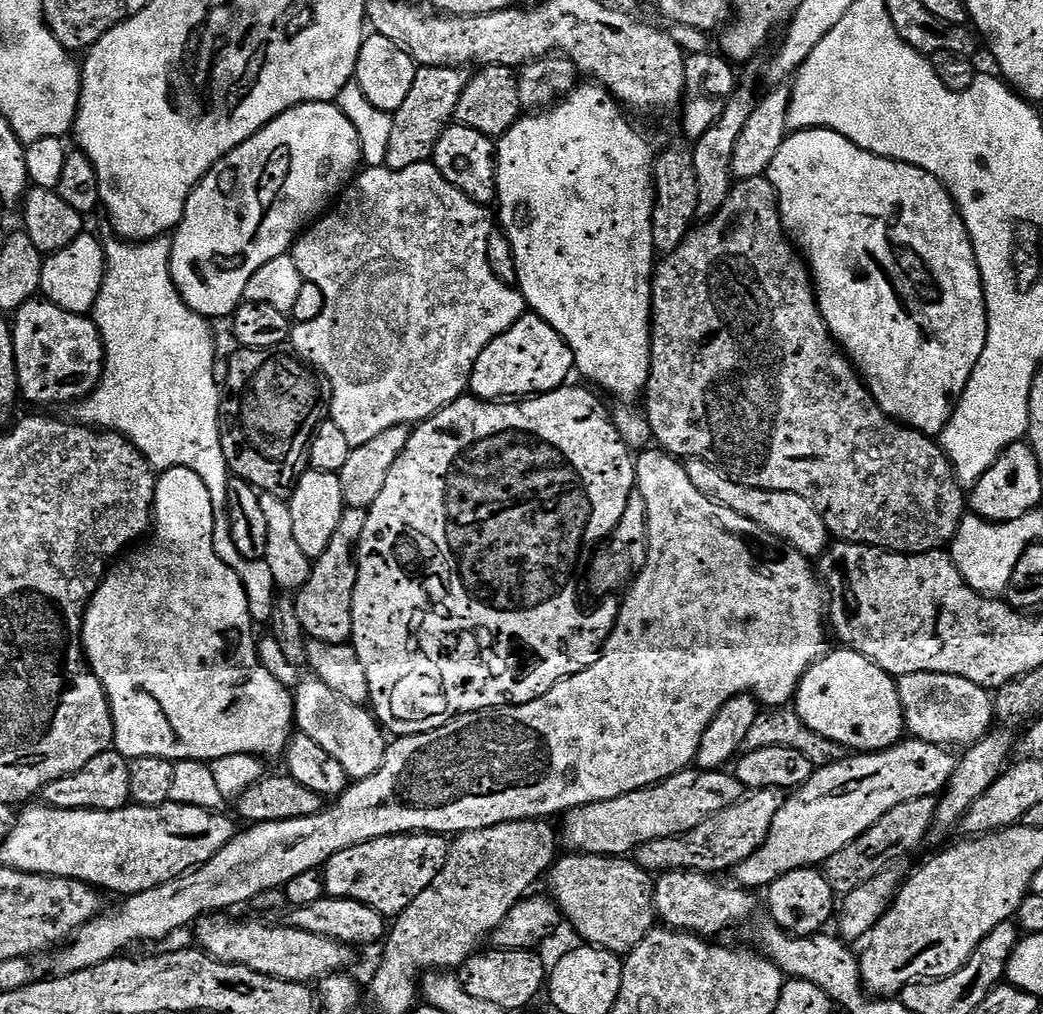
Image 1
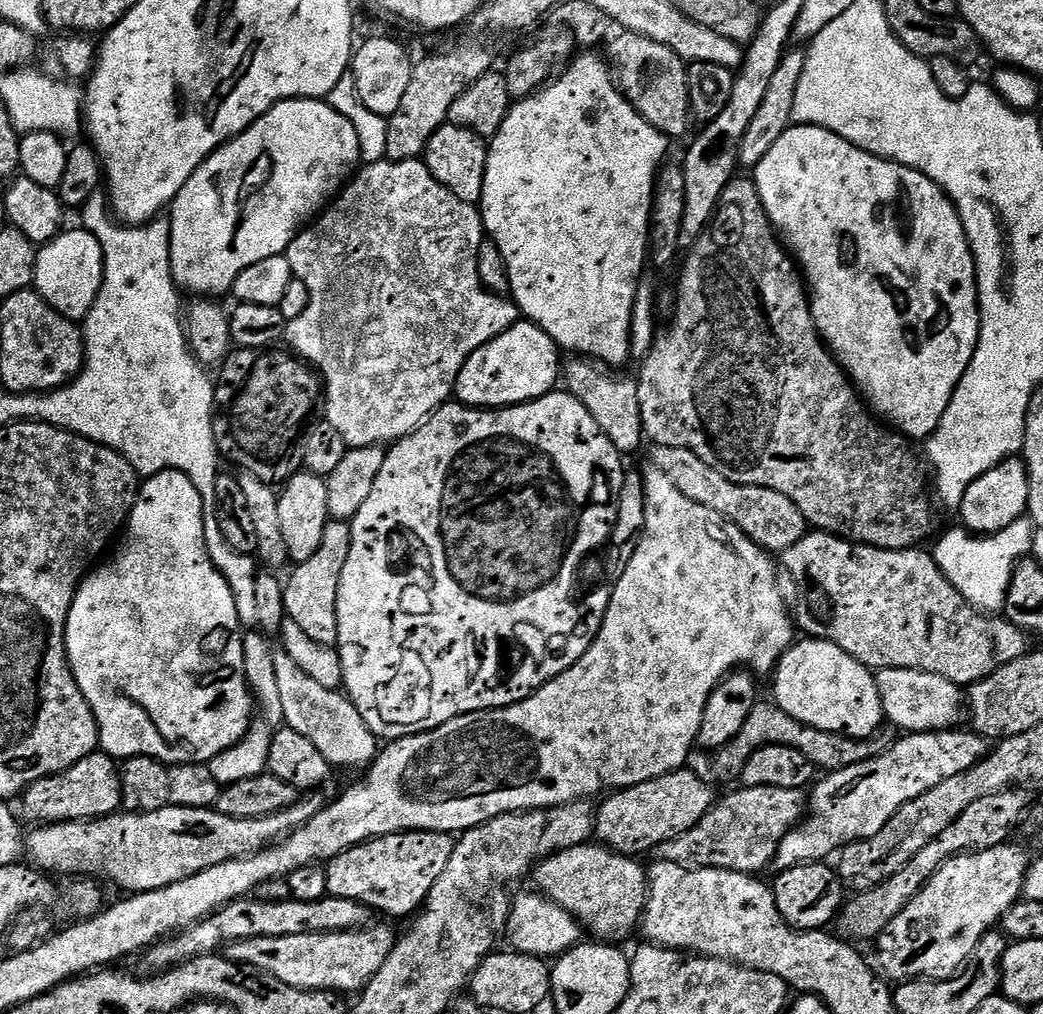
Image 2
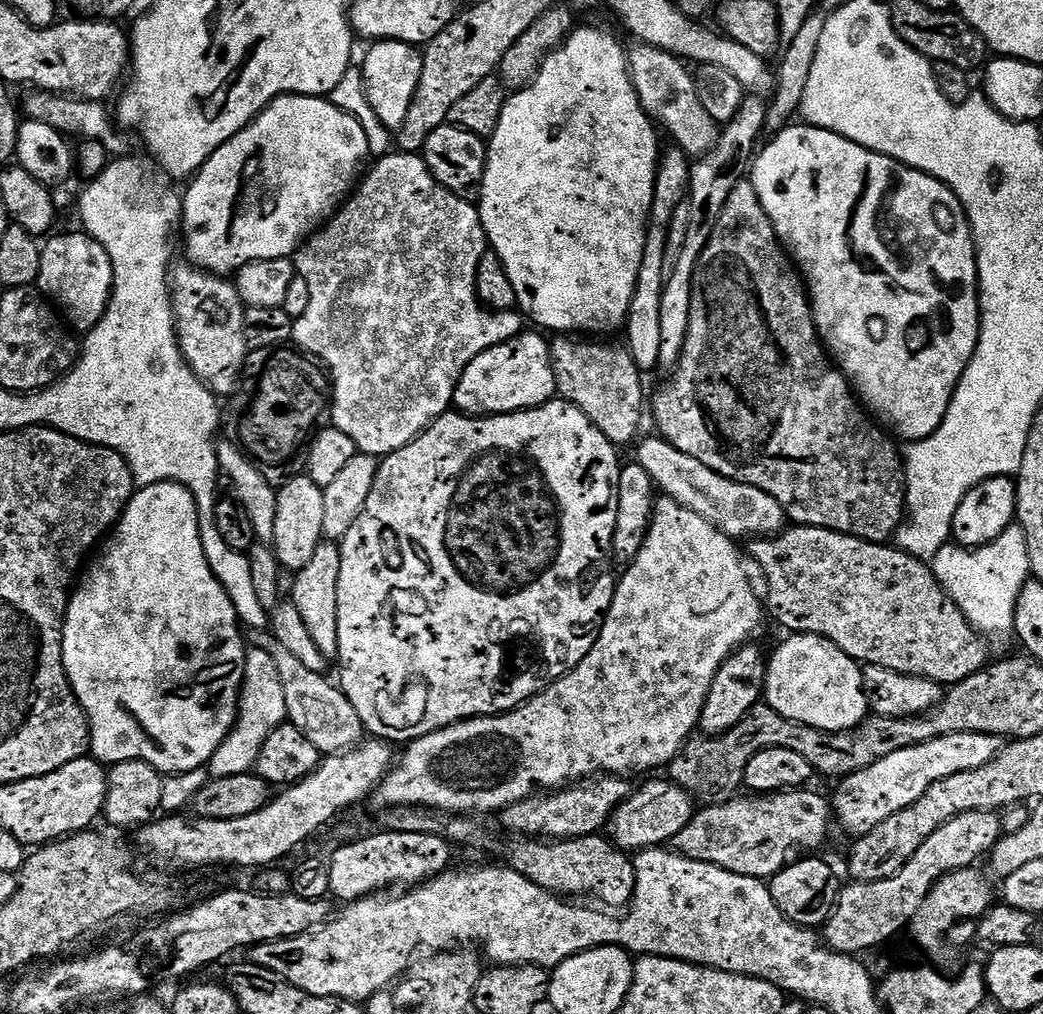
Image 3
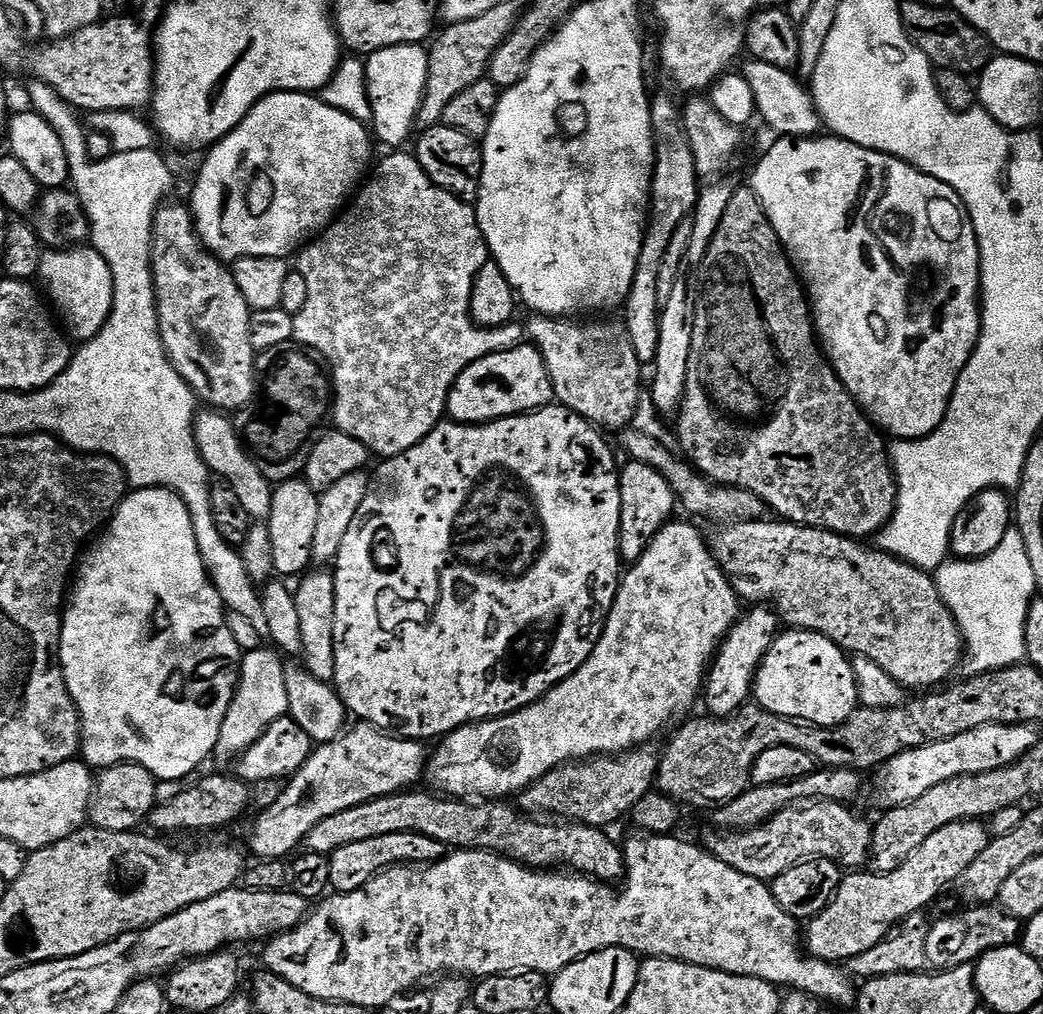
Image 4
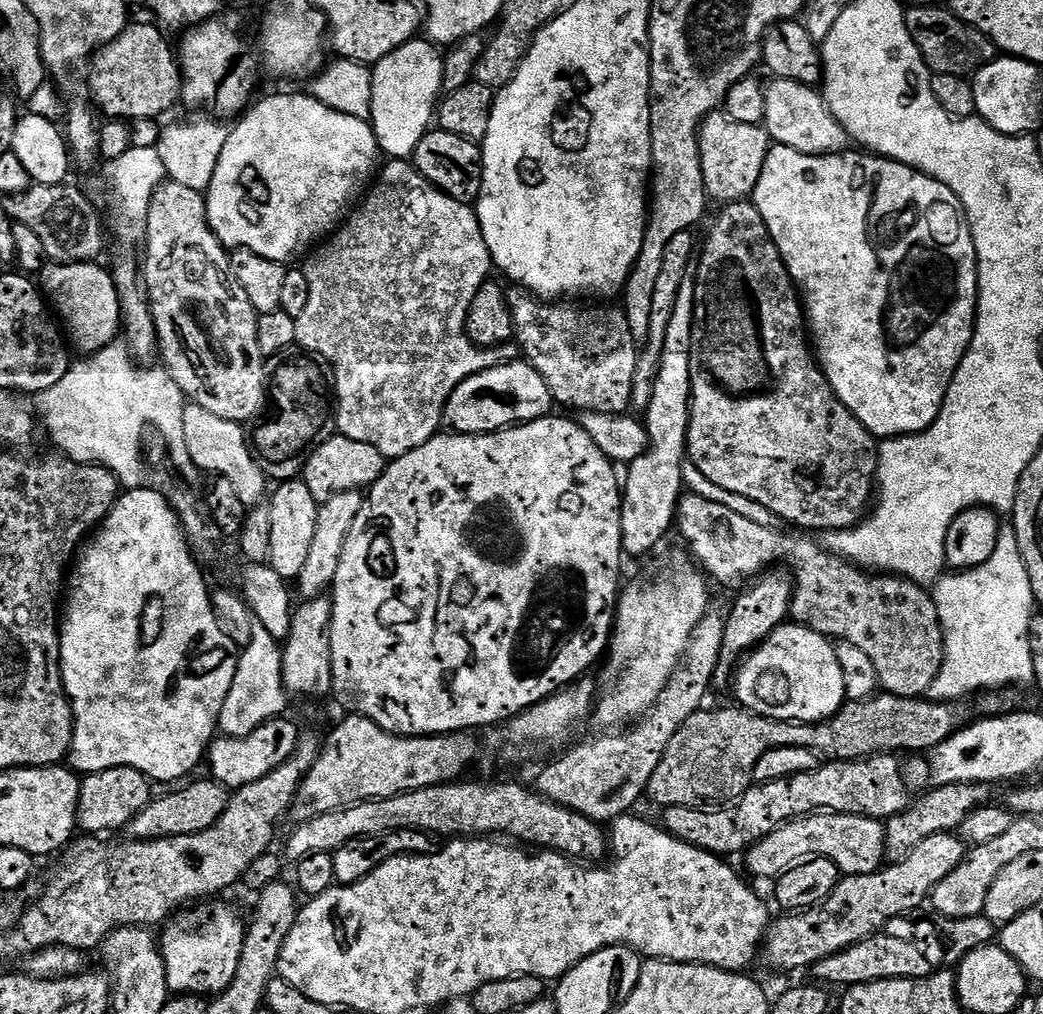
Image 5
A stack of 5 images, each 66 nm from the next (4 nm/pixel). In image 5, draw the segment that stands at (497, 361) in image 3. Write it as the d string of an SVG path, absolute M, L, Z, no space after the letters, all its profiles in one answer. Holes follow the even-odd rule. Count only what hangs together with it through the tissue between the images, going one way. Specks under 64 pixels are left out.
M517 358L507 364L501 362L493 368L483 368L478 374L466 378L450 394L444 407L443 423L453 433L466 436L483 436L485 432L500 432L518 424L526 424L549 415L554 401L542 374L533 364Z

